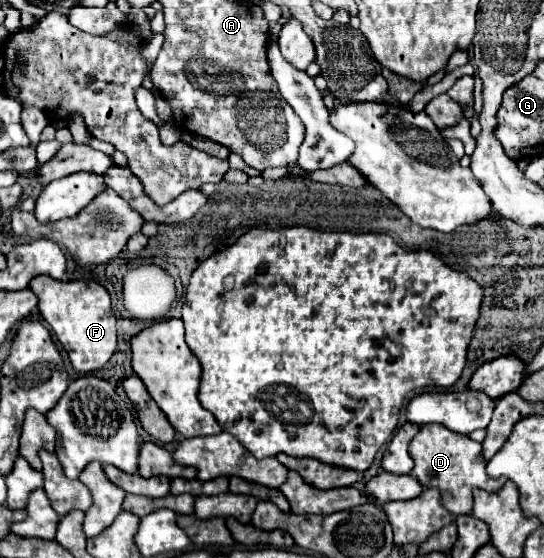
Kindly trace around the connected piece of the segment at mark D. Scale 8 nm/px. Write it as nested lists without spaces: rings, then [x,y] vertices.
[[[422,426],[416,438],[410,442],[410,454],[414,460],[412,476],[424,488],[440,490],[440,504],[454,516],[470,514],[472,510],[472,488],[482,488],[486,492],[498,492],[504,486],[504,478],[490,478],[486,474],[486,462],[482,458],[482,444],[470,440],[464,434],[452,434],[444,426]]]

